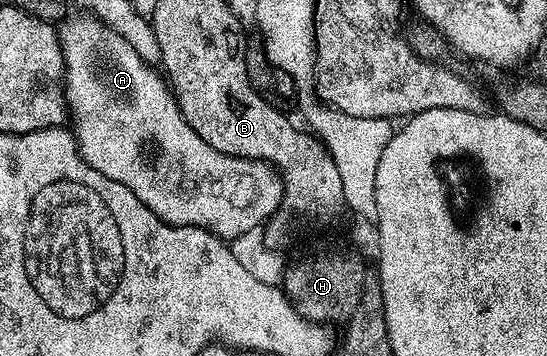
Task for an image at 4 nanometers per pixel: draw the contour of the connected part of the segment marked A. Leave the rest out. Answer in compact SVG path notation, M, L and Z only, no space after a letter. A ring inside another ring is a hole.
M68 16L57 29L63 52L69 121L85 163L101 171L105 179L129 187L149 211L170 225L192 225L224 239L266 226L284 196L283 179L277 170L265 161L234 157L209 147L189 127L170 84L147 66L150 64L120 33L114 33L98 17L86 16Z

